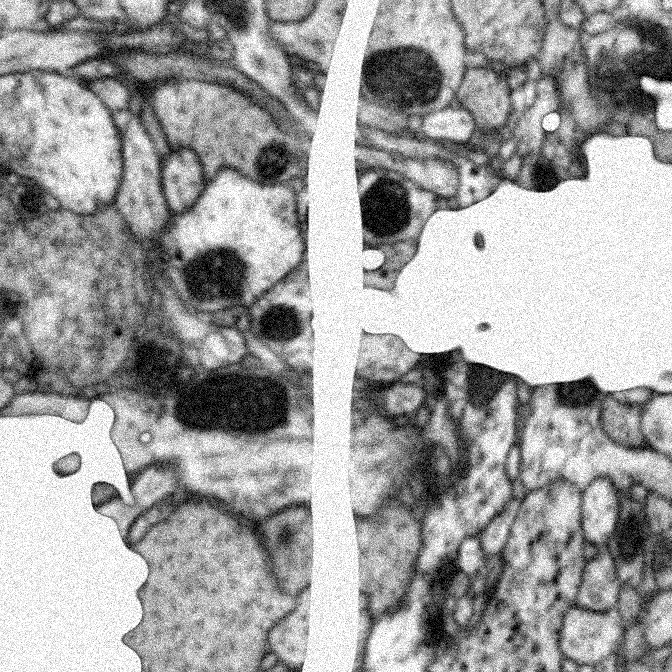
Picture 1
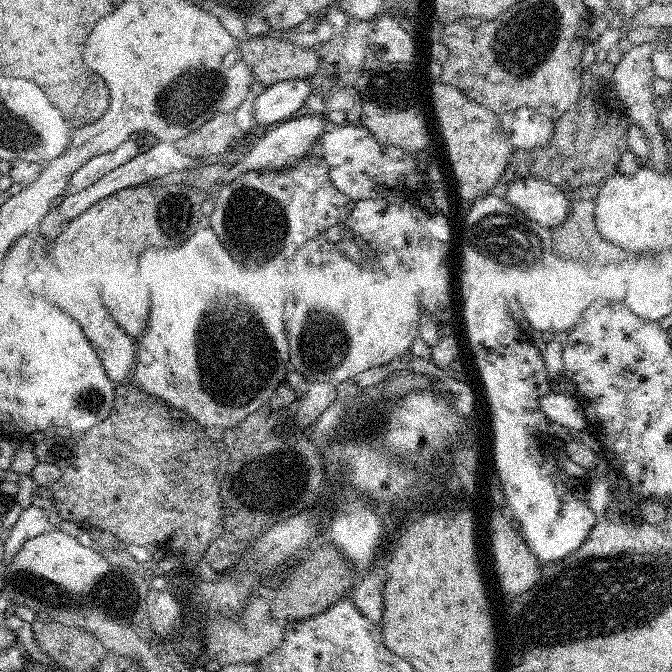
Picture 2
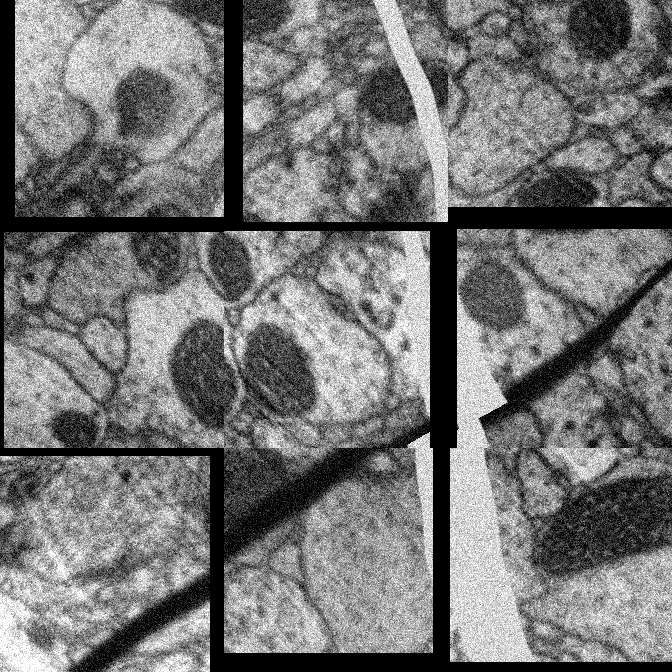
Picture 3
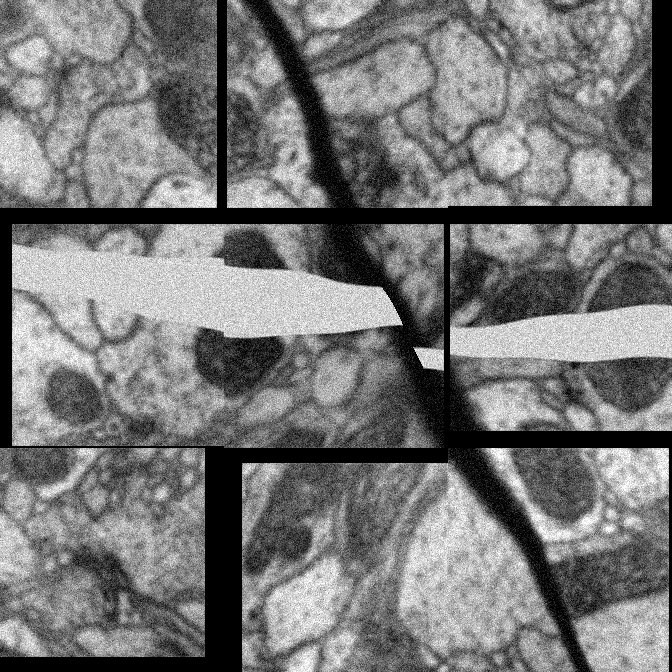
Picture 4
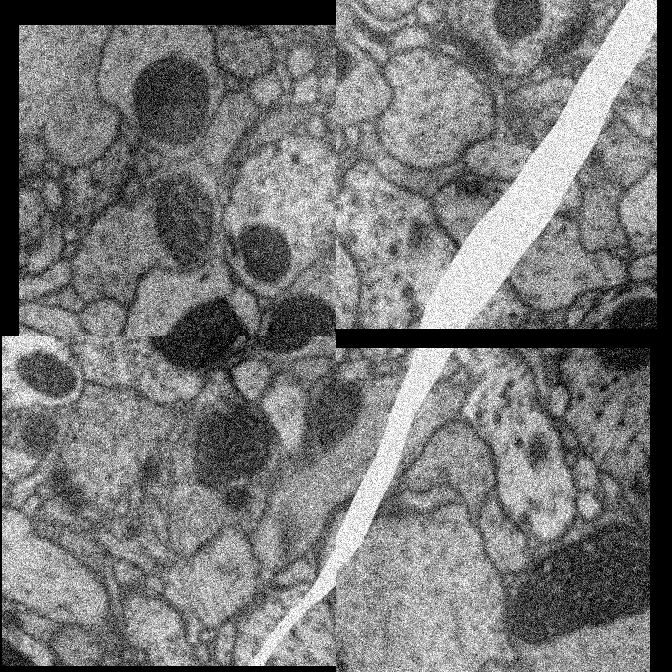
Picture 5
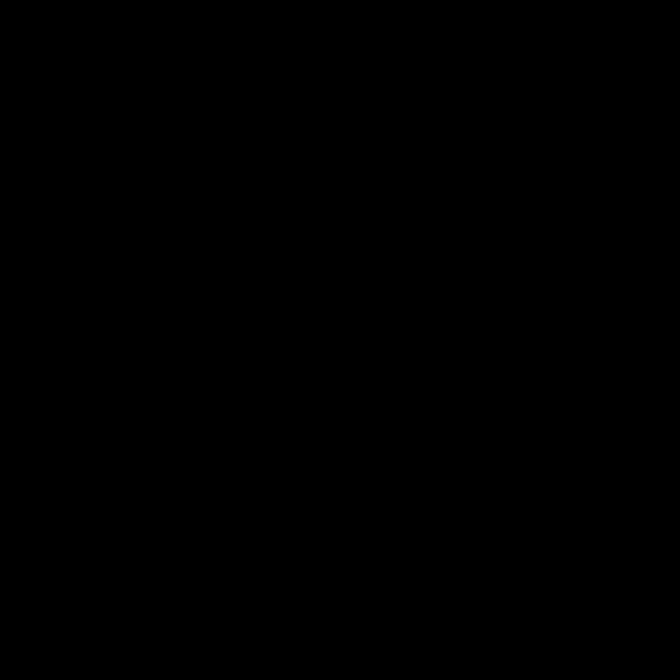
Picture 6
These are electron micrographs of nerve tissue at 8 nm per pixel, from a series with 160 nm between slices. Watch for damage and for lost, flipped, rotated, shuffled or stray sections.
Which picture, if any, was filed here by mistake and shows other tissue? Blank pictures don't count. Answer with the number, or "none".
none

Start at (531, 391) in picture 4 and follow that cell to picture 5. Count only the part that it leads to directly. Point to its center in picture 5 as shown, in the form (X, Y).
(406, 263)

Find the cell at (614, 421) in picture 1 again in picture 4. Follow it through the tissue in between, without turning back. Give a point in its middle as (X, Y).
(548, 175)

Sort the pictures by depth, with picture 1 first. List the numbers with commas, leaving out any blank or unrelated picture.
1, 2, 3, 5, 4

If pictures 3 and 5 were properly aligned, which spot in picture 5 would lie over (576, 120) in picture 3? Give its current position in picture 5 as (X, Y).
(498, 113)

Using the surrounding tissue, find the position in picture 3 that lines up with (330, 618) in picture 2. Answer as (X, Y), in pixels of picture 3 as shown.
(261, 581)

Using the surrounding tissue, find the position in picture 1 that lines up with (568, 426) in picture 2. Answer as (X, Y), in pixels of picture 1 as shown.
(472, 590)

